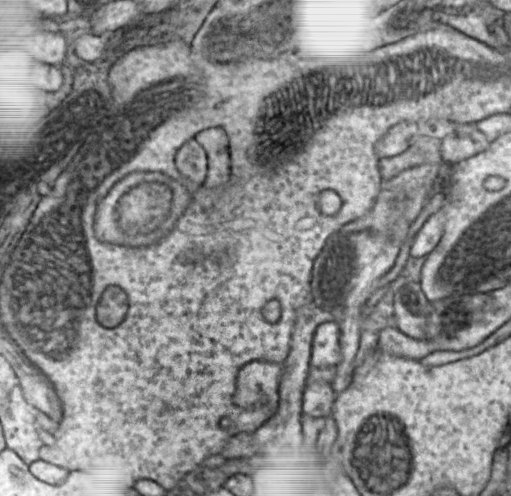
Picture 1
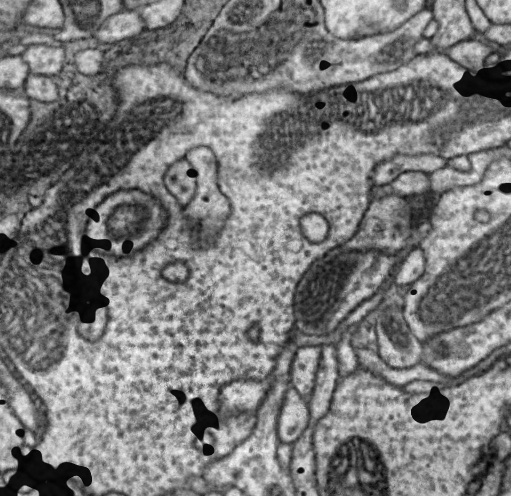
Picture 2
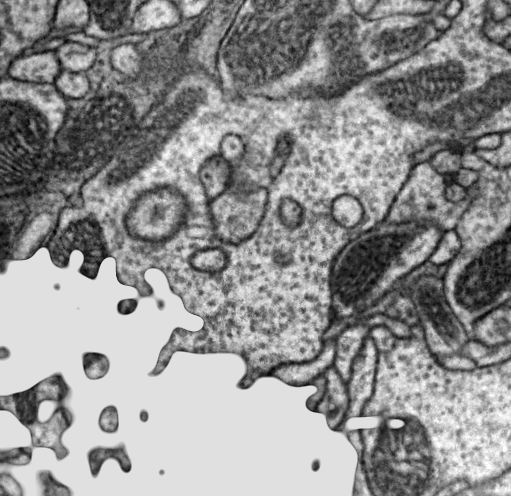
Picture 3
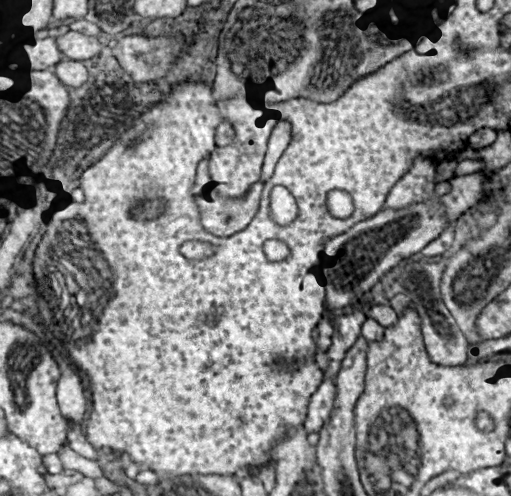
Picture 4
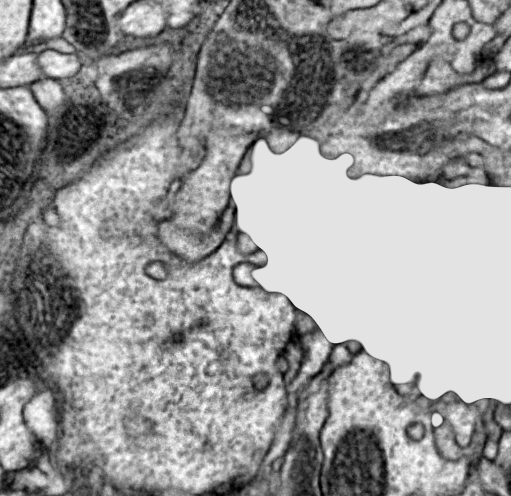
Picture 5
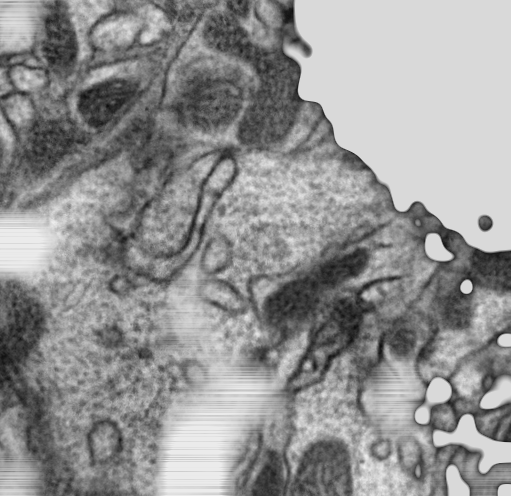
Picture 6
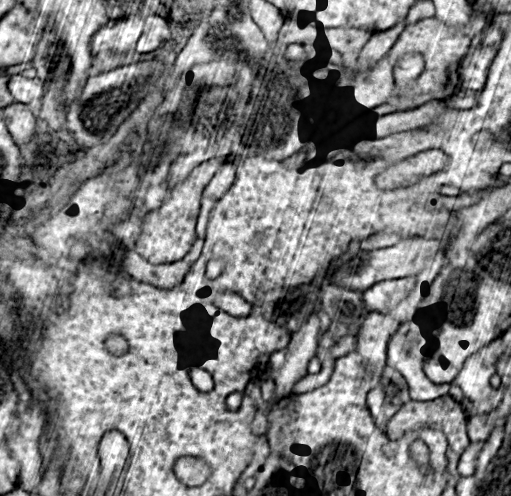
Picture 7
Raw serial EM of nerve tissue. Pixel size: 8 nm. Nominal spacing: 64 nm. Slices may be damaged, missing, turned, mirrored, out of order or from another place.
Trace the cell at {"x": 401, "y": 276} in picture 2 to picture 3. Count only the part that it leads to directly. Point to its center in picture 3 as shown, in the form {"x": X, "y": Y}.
{"x": 450, "y": 247}

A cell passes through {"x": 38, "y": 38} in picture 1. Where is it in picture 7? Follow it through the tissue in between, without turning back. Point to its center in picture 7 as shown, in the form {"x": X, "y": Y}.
{"x": 25, "y": 91}

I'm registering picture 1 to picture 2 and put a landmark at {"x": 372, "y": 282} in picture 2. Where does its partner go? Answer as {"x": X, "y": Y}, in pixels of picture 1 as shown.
{"x": 388, "y": 255}

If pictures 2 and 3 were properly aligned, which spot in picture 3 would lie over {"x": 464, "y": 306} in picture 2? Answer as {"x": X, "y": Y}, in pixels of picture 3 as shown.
{"x": 502, "y": 282}

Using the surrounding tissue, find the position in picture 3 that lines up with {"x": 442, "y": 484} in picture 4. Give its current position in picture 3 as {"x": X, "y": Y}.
{"x": 452, "y": 491}

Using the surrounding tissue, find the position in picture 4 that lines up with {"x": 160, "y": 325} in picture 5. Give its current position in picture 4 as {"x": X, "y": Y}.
{"x": 192, "y": 304}

